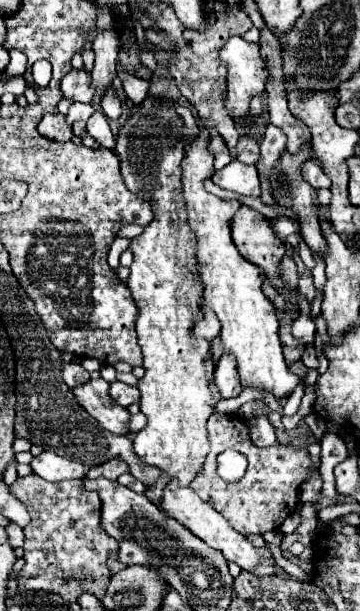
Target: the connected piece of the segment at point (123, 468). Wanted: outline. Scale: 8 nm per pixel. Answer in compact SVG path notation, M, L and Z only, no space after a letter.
M115 457L115 459L107 461L105 465L91 467L91 469L87 471L87 477L89 477L89 479L95 479L95 477L107 477L107 479L115 481L119 475L123 475L123 473L127 473L127 471L129 471L129 469L127 469L127 463L125 463L125 461L119 461L119 459Z

